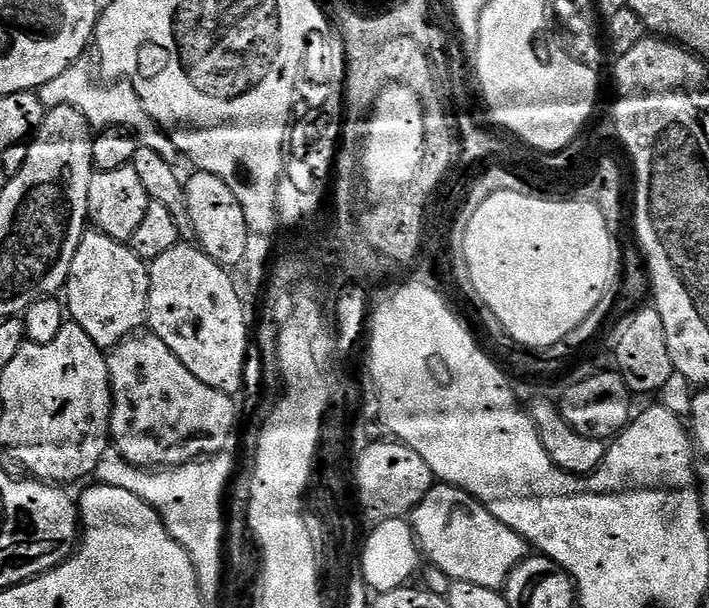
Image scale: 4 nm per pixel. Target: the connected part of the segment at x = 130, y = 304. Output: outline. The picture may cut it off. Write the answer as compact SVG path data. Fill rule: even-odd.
M95 230L85 231L84 236L78 242L78 250L74 250L74 262L70 262L70 274L68 275L68 283L66 285L66 293L68 292L68 300L66 299L66 312L70 317L71 323L82 326L82 330L86 330L86 334L90 334L90 338L94 338L94 342L99 348L111 350L125 340L128 336L139 333L145 327L148 318L148 295L150 294L150 278L148 277L149 265L134 251L125 241L115 240L106 234Z

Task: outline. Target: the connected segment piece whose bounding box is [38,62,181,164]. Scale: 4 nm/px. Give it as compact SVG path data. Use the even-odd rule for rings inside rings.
M77 62L70 65L66 70L62 70L62 74L58 74L58 78L53 78L51 82L46 82L46 86L38 89L40 101L44 103L45 109L68 104L74 110L81 112L93 129L127 130L136 137L139 147L154 150L157 154L162 154L162 158L166 158L166 162L176 164L181 159L180 151L174 146L172 137L144 109L134 86L127 82L105 82L94 75L93 65L91 68L90 65L84 63Z

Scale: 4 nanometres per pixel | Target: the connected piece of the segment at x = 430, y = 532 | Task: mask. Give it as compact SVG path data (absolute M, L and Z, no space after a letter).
M433 483L432 488L422 498L422 502L410 513L410 523L416 543L422 549L433 569L444 572L449 580L461 580L462 582L474 582L474 586L486 586L487 588L503 589L508 576L529 555L530 545L527 540L521 538L506 522L498 522L490 510L481 500L475 500L470 493L461 488L455 488L452 484Z

